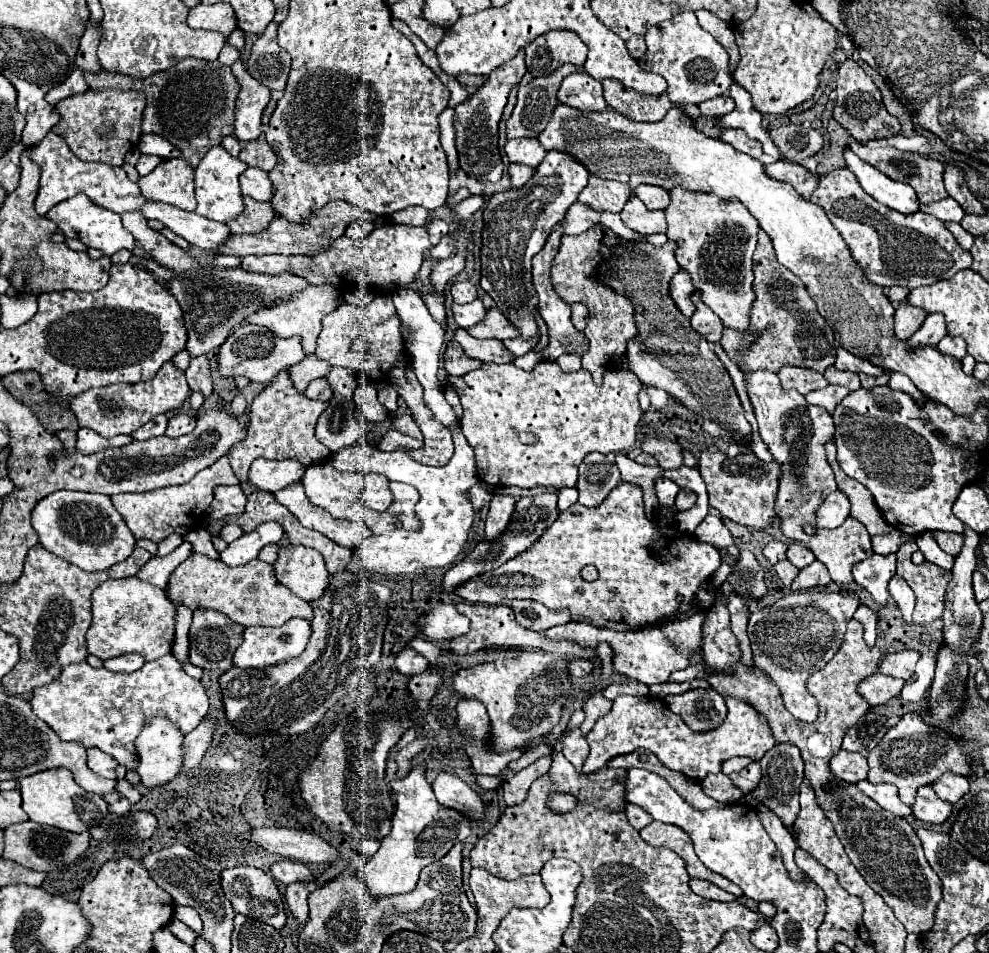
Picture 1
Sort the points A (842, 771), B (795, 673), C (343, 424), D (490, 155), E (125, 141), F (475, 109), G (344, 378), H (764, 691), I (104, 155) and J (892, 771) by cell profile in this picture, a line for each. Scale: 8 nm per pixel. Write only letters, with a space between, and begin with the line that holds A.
A
B
C G
D F
E I
H
J

